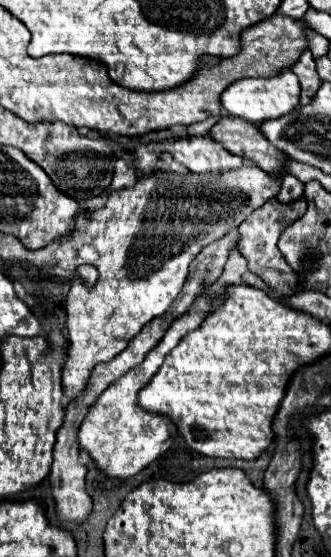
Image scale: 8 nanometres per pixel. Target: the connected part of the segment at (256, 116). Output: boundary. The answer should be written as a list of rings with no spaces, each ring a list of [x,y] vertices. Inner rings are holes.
[[[283,70],[279,76],[243,78],[234,82],[221,96],[223,108],[237,118],[259,124],[263,120],[273,120],[283,114],[289,114],[299,104],[299,78],[291,70]]]

